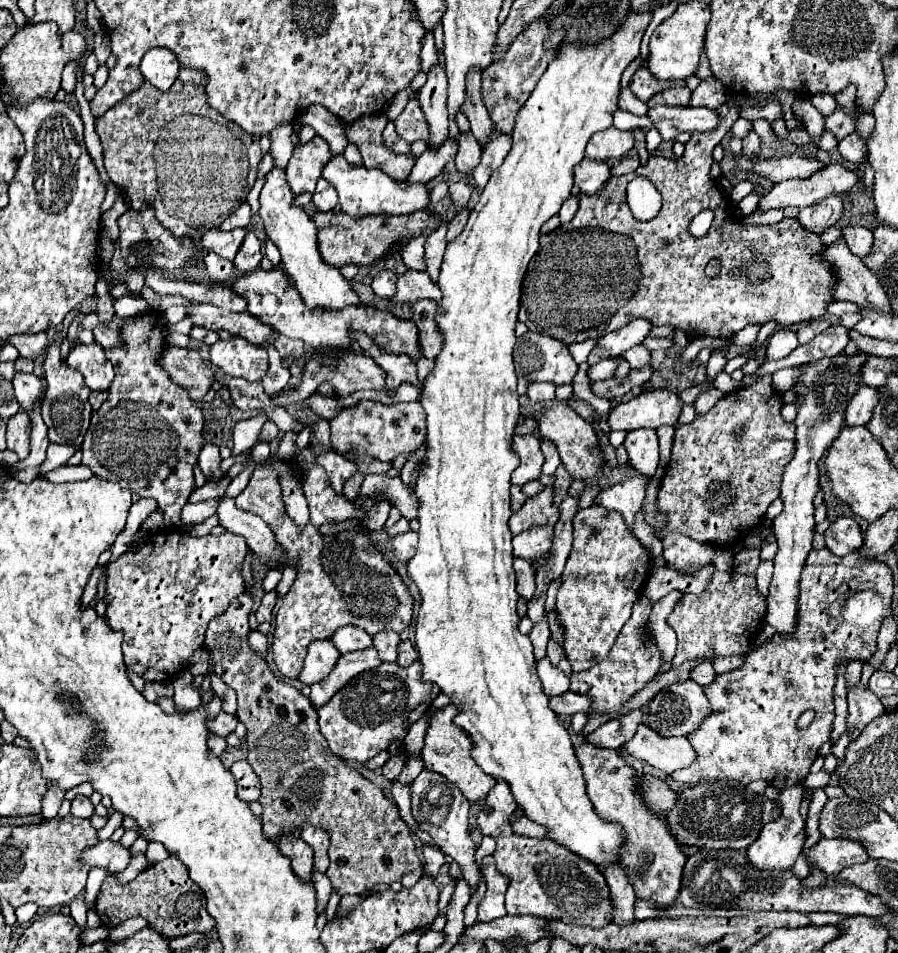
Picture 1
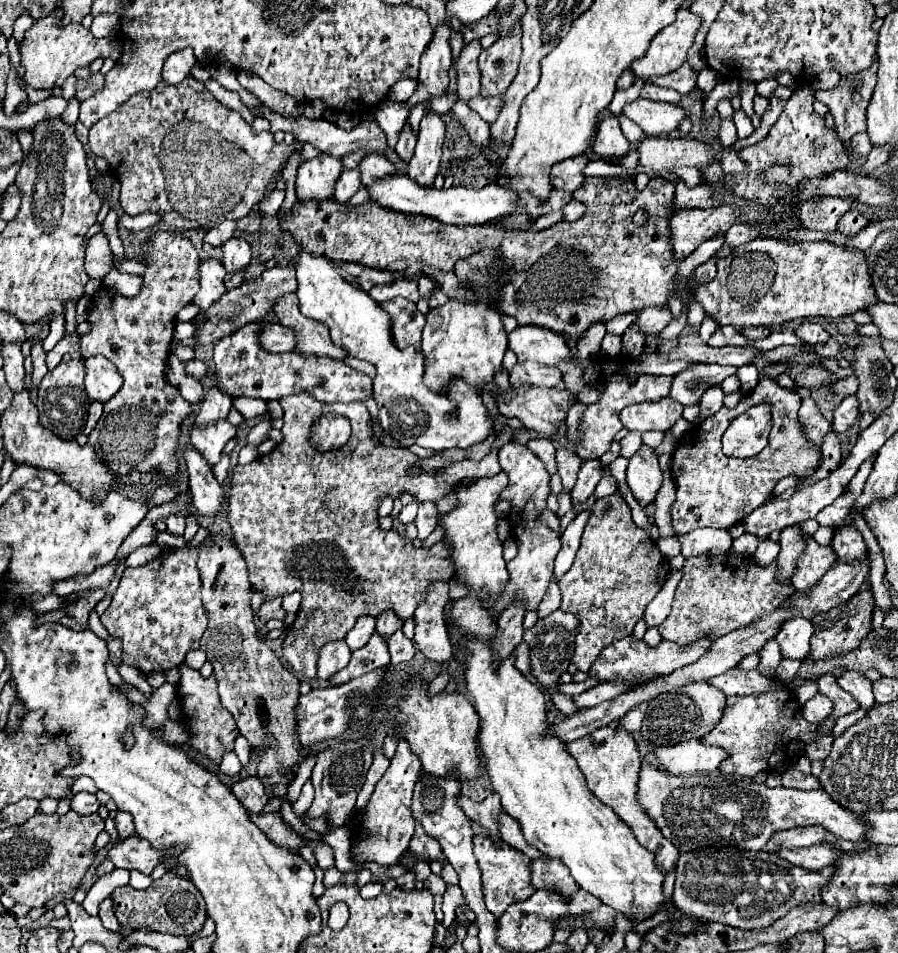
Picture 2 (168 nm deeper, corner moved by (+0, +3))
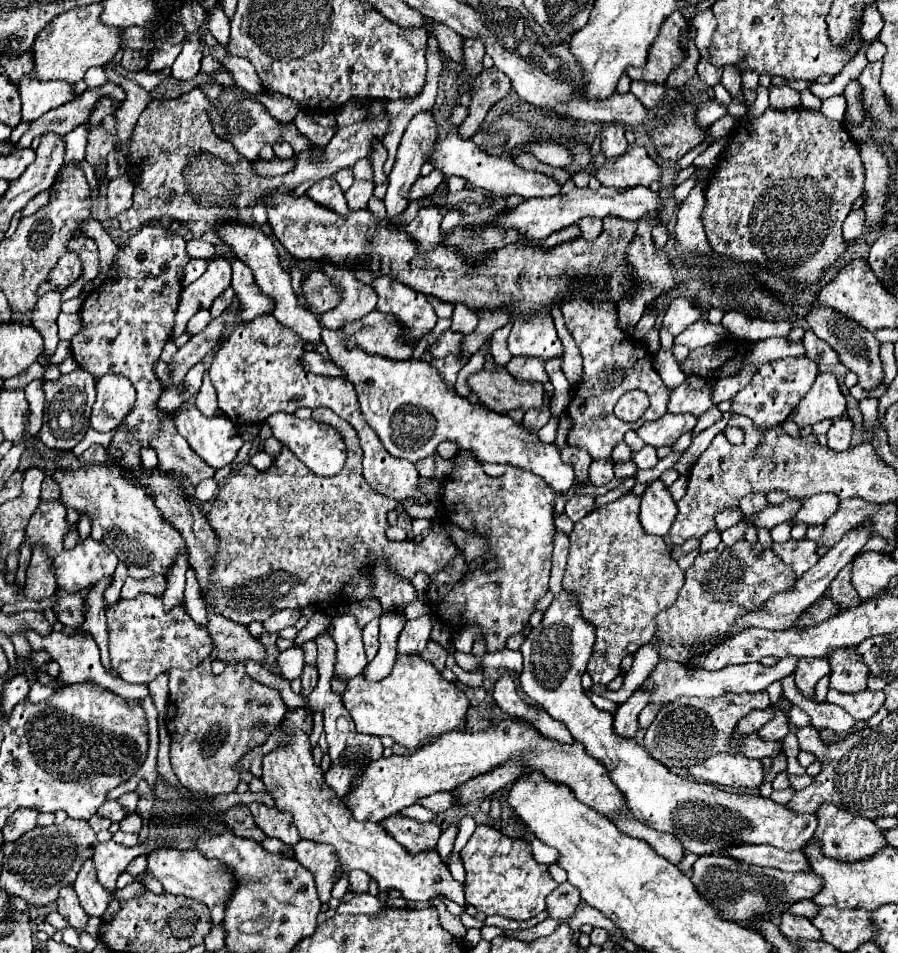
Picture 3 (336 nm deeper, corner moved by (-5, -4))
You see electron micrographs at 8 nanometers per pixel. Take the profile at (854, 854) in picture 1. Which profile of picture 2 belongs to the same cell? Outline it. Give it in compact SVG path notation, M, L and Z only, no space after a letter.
M815 845L815 847L793 847L793 849L787 849L787 847L777 847L775 853L797 865L797 867L803 867L803 869L823 869L825 865L833 865L833 861L837 857L841 857L843 853L839 849L835 849L833 845Z

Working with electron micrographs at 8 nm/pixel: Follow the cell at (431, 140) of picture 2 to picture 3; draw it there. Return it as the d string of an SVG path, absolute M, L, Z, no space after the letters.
M430 204L418 210L418 216L406 226L406 232L422 244L422 248L432 250L434 244L440 242L440 222L442 208L438 204Z

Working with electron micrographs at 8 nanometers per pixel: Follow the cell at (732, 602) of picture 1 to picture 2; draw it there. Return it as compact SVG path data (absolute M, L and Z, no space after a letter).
M733 551L723 555L687 557L683 577L675 591L673 609L667 621L659 627L661 639L677 645L689 645L701 637L723 637L749 625L753 617L761 617L761 613L777 609L777 605L781 605L793 591L793 585L777 579L777 561L759 565L751 559L749 563L749 559L735 555Z

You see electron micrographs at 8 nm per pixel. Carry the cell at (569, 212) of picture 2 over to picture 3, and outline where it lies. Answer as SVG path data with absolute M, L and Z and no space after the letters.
M584 216L578 220L578 226L582 230L582 236L586 240L594 240L600 232L602 232L602 220L594 218L594 216Z

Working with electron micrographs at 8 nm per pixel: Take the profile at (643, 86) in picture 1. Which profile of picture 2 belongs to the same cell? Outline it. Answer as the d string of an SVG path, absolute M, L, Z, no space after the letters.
M683 63L677 71L669 73L669 75L663 75L663 77L649 78L651 83L655 85L661 85L661 87L669 87L669 89L675 89L679 91L681 95L687 95L693 87L695 87L695 79L697 79L697 73L695 69L689 65L689 63Z

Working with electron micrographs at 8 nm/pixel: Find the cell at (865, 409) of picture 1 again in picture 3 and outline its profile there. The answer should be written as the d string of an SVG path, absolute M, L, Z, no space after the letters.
M850 418L836 420L828 430L828 448L836 450L836 452L848 450L850 438L852 438L852 428L854 428L854 422Z

